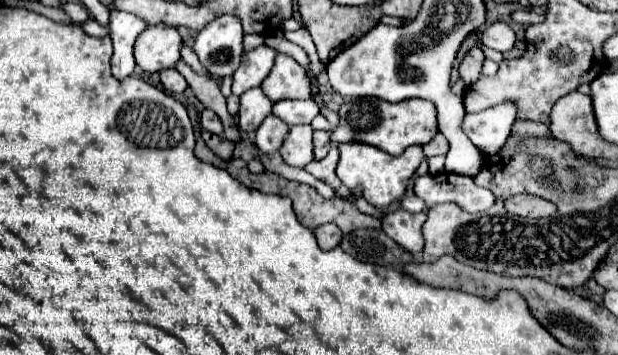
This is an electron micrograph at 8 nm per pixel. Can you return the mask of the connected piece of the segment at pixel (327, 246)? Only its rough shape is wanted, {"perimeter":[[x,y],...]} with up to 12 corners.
{"perimeter":[[324,224],[314,230],[322,250],[340,244],[342,232],[336,224]]}

